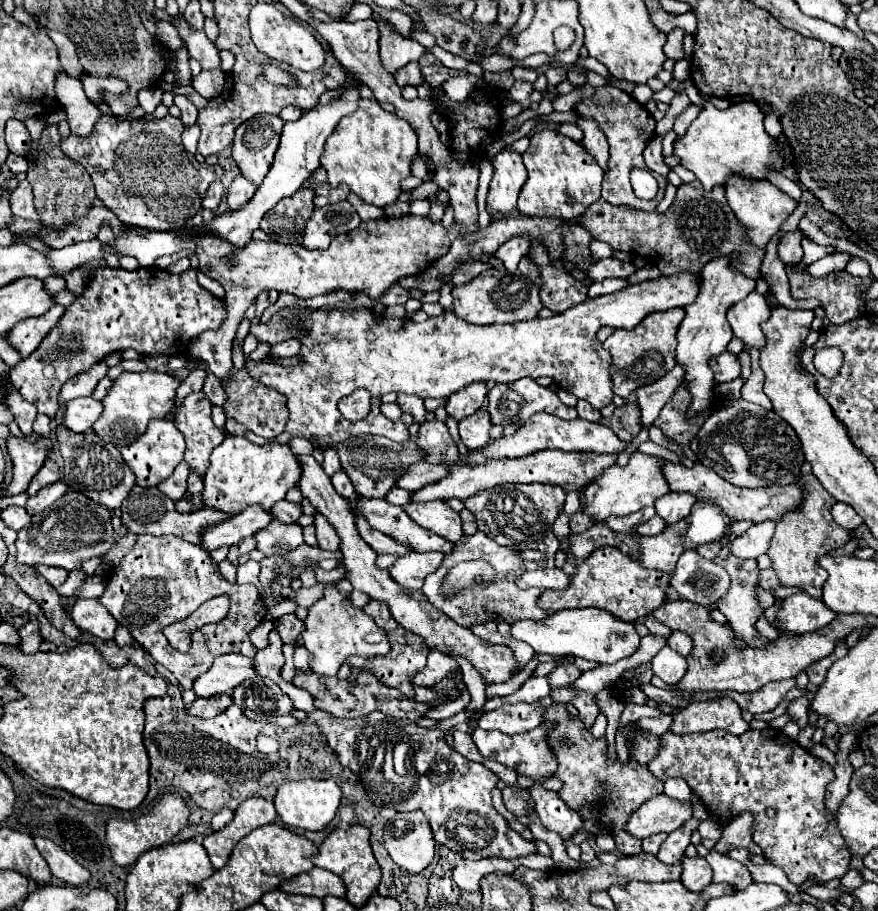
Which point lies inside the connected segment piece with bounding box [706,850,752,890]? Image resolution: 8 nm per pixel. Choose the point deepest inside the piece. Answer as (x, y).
(726, 870)

